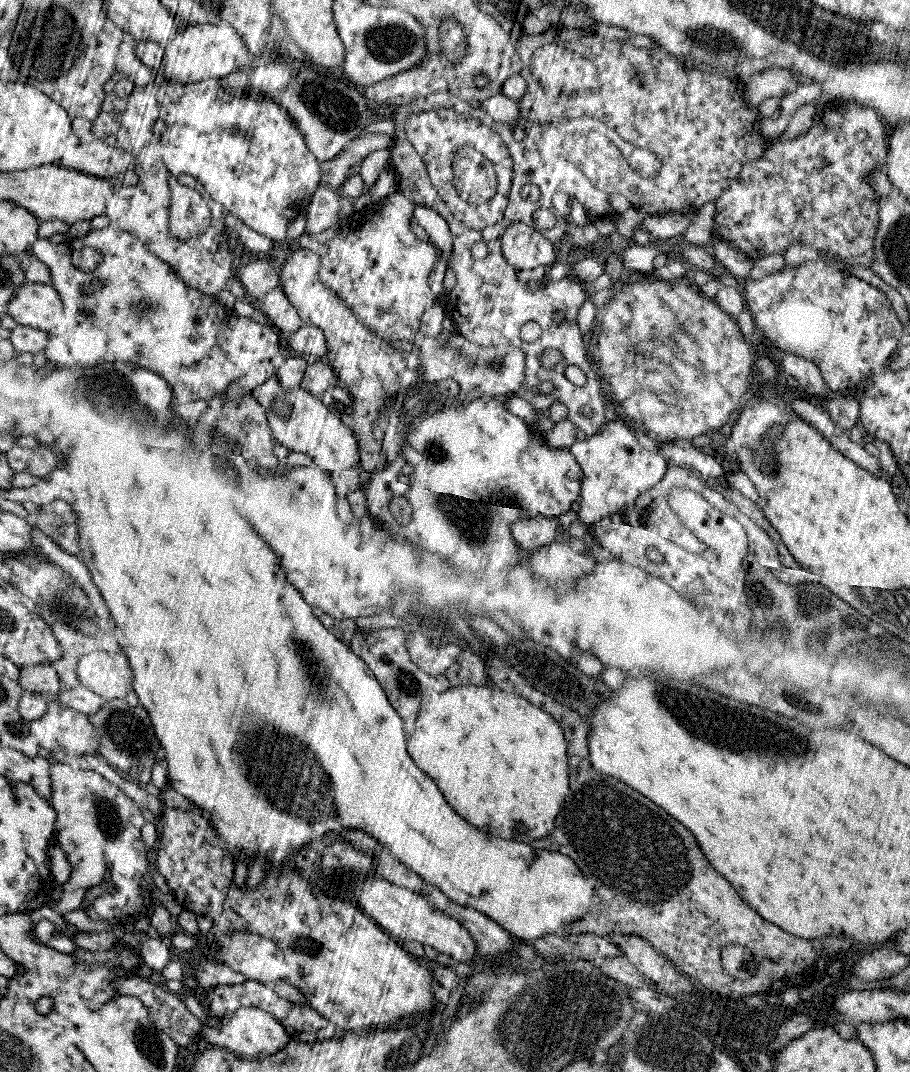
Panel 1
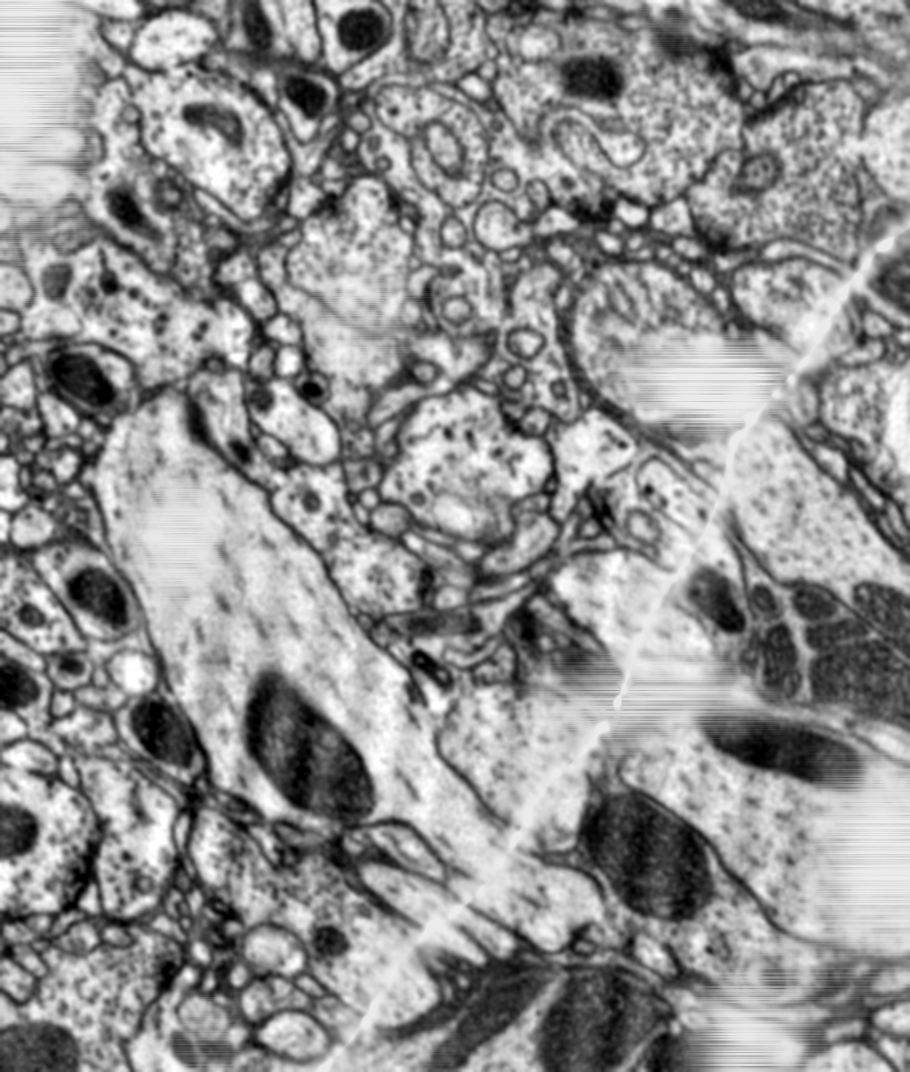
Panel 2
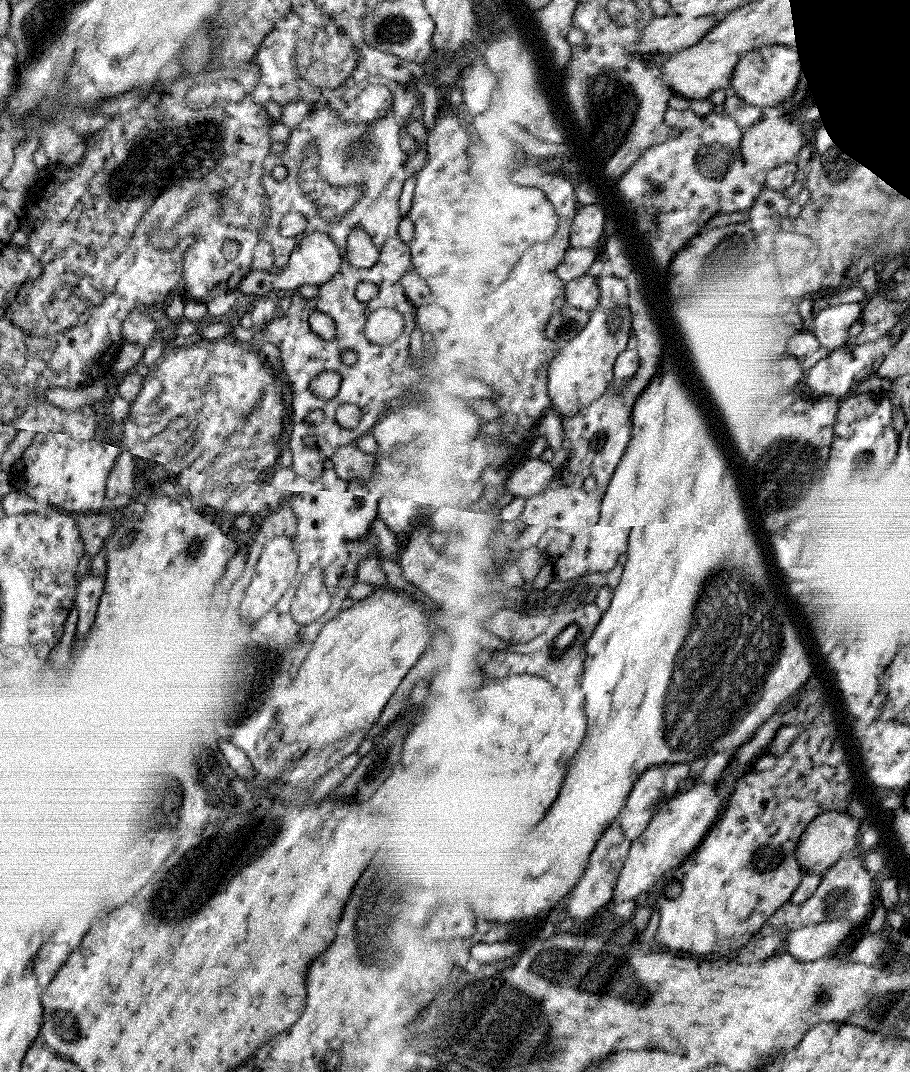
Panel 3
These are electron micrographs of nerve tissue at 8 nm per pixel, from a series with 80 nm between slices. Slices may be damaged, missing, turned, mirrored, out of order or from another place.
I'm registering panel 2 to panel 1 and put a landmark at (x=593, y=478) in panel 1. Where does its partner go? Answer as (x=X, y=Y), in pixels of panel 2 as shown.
(x=569, y=463)

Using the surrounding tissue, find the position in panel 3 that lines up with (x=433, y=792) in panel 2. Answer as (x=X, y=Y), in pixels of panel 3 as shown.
(x=601, y=763)

